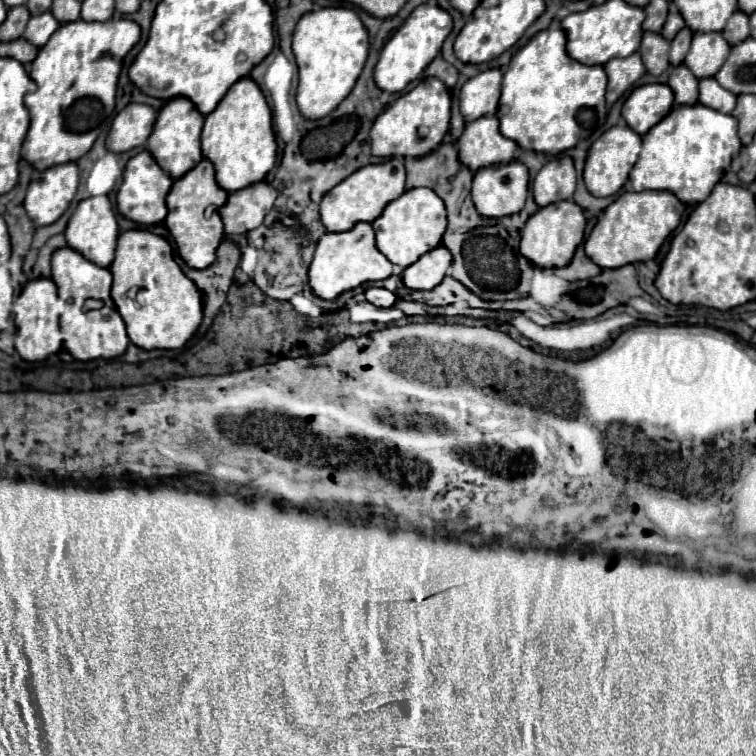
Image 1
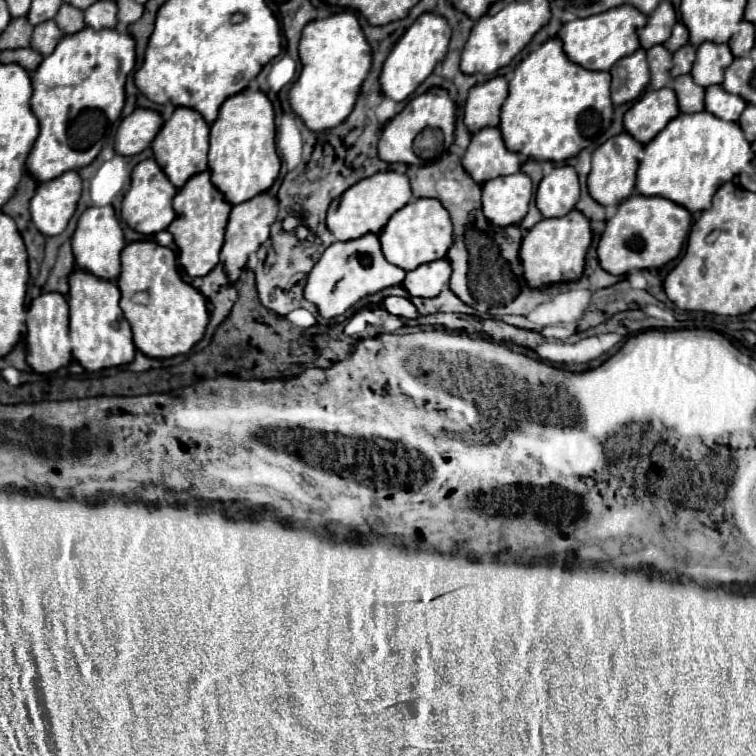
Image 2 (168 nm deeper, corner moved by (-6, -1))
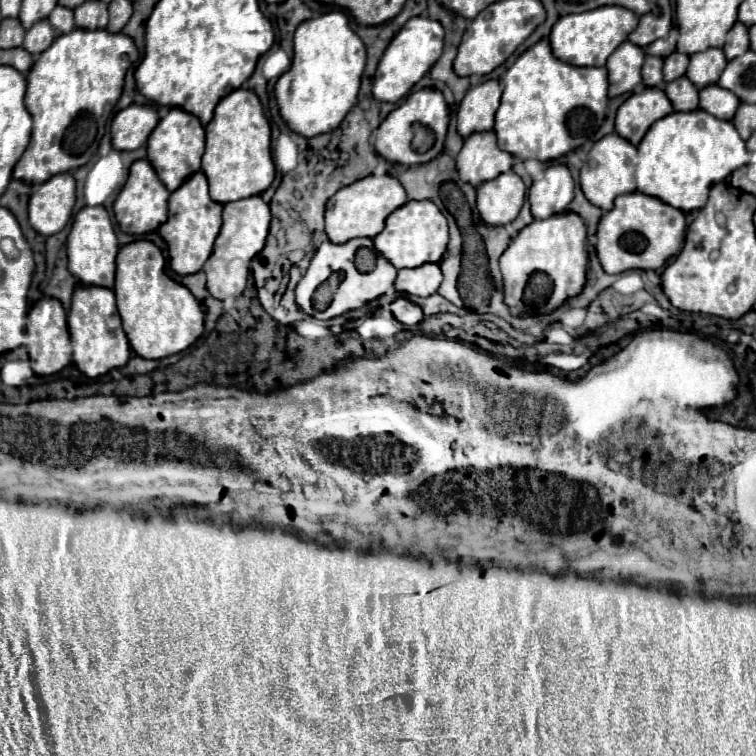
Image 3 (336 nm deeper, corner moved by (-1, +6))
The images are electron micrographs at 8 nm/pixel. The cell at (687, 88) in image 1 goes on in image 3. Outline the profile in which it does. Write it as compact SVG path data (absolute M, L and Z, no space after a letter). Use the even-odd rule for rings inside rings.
M687 76L667 82L665 92L673 104L673 110L677 110L677 112L687 112L687 110L699 108L699 92L691 84L691 80L687 80Z

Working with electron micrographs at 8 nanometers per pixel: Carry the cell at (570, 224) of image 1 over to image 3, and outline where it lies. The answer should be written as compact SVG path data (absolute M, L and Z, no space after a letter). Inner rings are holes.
M575 212L533 220L503 252L499 266L505 282L505 302L513 314L549 314L567 298L577 296L585 284L587 248L585 222Z

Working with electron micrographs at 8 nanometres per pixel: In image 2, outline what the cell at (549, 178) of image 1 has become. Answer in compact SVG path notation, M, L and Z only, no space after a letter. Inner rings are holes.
M562 165L562 167L554 167L552 173L540 181L536 191L536 207L540 209L542 217L562 217L574 209L578 197L580 197L580 185L578 185L576 169L570 165Z

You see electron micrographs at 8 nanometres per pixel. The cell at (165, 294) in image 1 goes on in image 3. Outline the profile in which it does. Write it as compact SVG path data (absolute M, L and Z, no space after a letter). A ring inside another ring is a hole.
M135 240L121 246L117 254L117 274L113 286L117 310L131 348L143 358L165 358L189 348L203 334L201 304L165 274L165 258L149 240Z

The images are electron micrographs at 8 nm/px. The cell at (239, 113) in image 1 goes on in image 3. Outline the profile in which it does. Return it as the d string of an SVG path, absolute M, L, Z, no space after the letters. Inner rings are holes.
M239 88L227 94L215 108L213 120L205 126L207 144L203 154L203 174L209 180L209 194L215 202L227 204L265 192L275 178L271 158L271 126L263 114L257 94Z

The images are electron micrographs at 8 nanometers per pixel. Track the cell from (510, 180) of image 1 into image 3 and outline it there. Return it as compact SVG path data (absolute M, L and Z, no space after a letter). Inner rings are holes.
M503 172L477 188L477 210L485 224L503 226L517 218L525 202L525 184L515 172Z

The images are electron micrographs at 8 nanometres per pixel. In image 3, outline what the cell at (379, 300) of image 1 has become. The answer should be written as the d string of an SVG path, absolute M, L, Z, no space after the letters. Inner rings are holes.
M403 296L395 298L395 300L391 302L389 310L393 312L393 316L395 316L401 324L407 324L407 326L415 326L415 324L419 324L419 322L423 320L423 310L421 310L417 304L413 304L411 300L403 298Z

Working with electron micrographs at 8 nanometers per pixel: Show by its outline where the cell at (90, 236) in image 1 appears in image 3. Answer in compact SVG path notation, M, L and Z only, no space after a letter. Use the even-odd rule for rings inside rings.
M103 206L81 208L75 214L71 232L67 236L67 256L69 256L71 274L81 284L111 288L113 278L115 278L115 256L117 256L117 252L119 252L119 242L117 242L113 222L110 215L107 214L107 210Z

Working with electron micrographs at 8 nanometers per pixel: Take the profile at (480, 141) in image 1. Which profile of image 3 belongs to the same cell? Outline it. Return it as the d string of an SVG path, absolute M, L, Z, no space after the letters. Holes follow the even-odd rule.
M475 132L465 138L461 152L457 154L457 172L463 182L479 186L495 176L509 172L513 156L497 148L495 132Z

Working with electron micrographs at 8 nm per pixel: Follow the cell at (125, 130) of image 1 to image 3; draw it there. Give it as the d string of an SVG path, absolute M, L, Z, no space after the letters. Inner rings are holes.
M131 104L117 112L111 122L111 140L115 150L135 150L143 146L157 126L159 116L153 106Z

